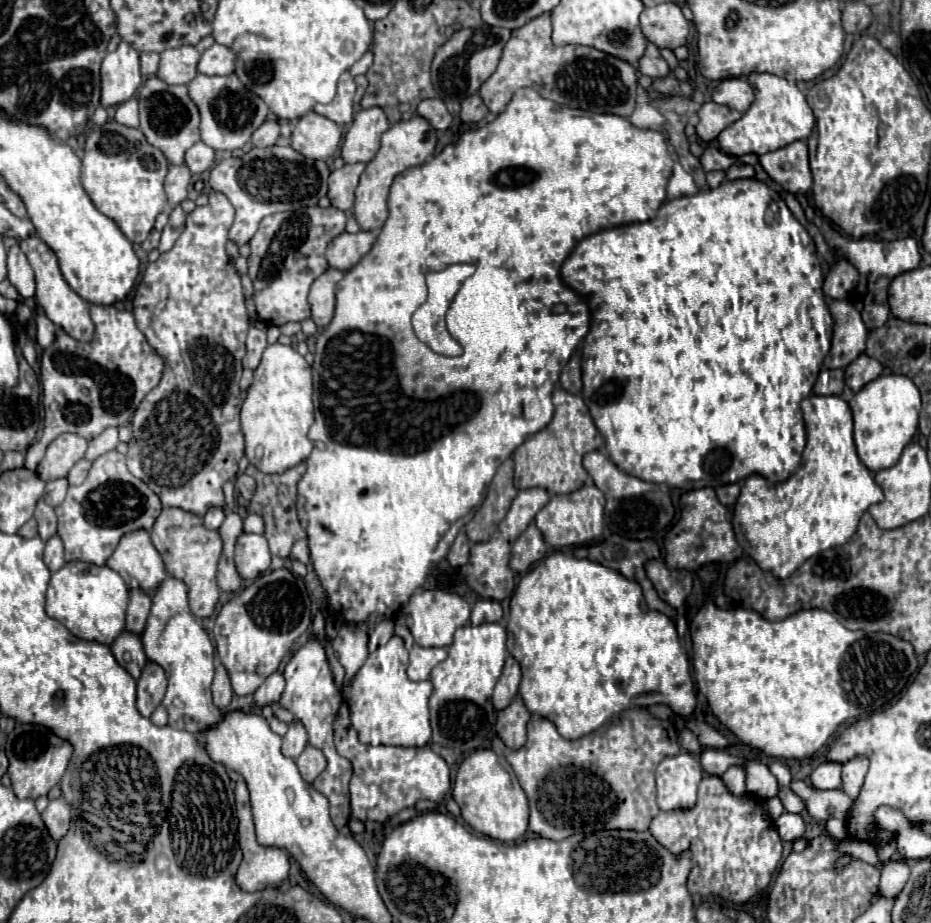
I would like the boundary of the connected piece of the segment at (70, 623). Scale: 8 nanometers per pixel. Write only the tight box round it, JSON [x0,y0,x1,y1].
[46,561,128,645]

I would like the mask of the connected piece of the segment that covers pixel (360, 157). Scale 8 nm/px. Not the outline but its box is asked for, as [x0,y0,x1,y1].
[342,107,388,163]

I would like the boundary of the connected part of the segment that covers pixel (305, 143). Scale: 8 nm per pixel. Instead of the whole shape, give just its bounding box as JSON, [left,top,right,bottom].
[292,111,342,159]

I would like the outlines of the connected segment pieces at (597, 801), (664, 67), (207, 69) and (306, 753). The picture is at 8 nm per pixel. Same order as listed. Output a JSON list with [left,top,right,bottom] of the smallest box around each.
[[492,707,680,841],[638,43,670,77],[198,43,234,75],[296,745,326,783]]

